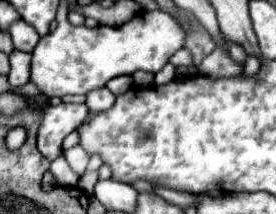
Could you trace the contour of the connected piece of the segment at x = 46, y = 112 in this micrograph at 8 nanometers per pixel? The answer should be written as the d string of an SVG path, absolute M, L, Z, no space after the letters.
M59 104L59 106L33 106L31 108L41 112L41 122L37 130L37 148L45 154L47 160L55 160L63 154L63 140L73 130L77 130L87 114L89 108L85 104Z

